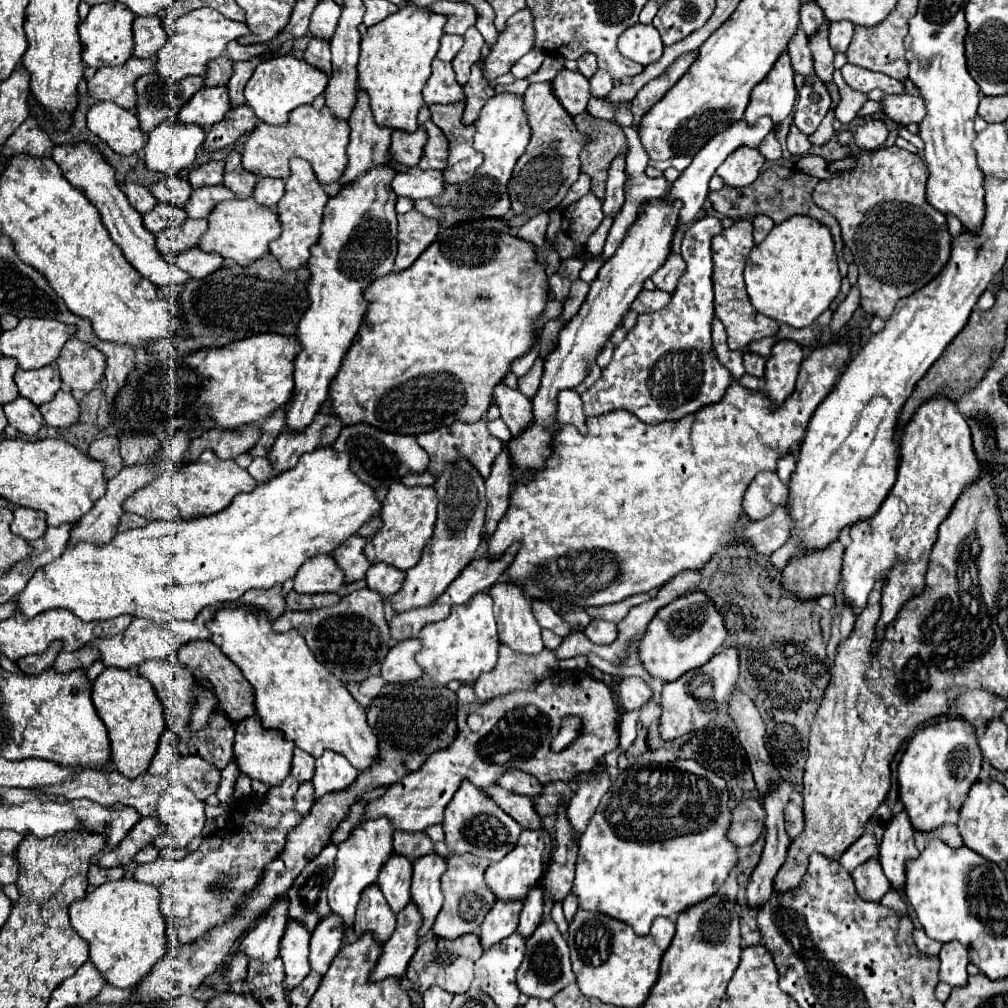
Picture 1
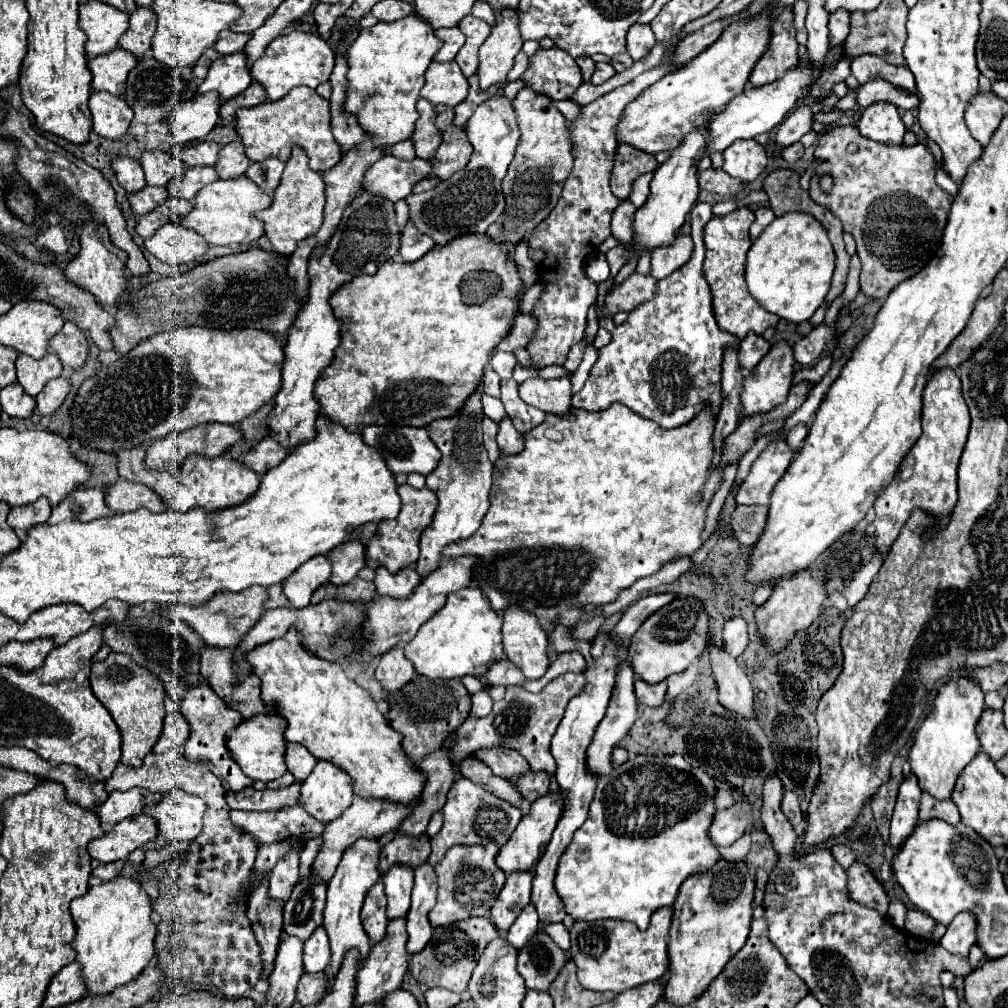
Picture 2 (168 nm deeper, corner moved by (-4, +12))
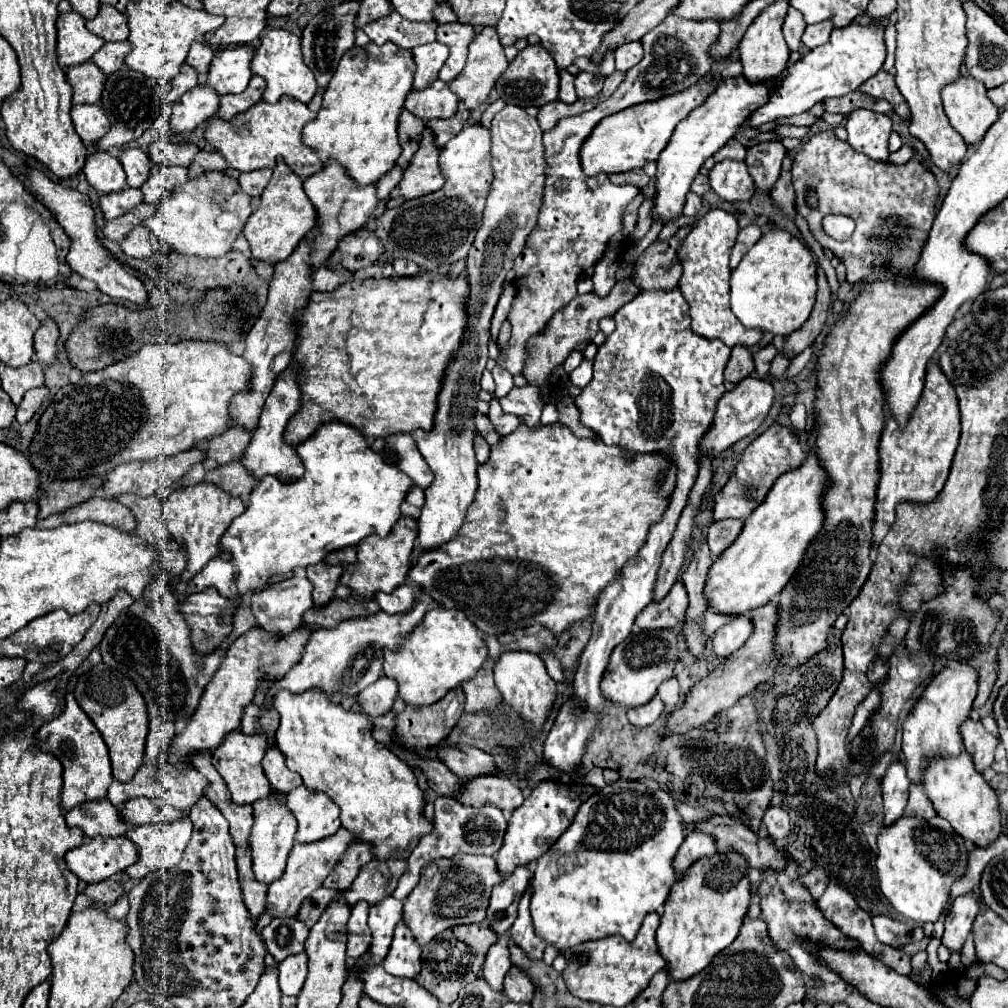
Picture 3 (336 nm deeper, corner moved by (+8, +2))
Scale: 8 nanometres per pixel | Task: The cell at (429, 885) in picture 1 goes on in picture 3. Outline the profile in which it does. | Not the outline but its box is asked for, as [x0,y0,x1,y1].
[382,921,422,979]

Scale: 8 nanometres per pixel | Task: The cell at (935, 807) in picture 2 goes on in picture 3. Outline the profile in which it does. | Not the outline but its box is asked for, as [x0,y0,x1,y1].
[904,783,936,819]

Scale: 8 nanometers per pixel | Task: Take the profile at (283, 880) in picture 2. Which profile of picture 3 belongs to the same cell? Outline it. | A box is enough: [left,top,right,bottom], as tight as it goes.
[250,793,296,885]

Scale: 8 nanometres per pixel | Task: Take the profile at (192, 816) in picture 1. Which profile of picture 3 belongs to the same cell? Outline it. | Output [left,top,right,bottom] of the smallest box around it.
[126,821,192,881]

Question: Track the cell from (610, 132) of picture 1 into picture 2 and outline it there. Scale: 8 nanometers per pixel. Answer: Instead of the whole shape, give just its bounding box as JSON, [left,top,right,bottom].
[610,143,658,199]

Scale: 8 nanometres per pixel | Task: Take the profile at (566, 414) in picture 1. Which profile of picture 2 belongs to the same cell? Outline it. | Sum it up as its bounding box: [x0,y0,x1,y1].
[520,377,572,417]

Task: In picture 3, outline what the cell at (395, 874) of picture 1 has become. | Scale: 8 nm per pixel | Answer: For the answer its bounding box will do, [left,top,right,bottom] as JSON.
[368,899,402,965]

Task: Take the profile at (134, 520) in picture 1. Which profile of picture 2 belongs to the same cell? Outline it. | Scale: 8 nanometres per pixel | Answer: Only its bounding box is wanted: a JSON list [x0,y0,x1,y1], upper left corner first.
[46,487,116,525]

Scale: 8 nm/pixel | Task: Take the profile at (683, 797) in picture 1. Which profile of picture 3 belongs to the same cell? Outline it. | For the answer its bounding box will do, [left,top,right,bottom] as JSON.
[530,781,716,953]

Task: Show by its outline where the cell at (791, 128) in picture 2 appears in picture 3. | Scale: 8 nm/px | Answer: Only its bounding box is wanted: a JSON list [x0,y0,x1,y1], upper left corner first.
[746,141,786,193]

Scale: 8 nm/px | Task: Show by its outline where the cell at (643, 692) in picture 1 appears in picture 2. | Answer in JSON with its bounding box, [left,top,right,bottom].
[634,679,666,707]

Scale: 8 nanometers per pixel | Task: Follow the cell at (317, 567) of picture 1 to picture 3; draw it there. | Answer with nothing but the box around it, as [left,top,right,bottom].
[250,575,314,635]

